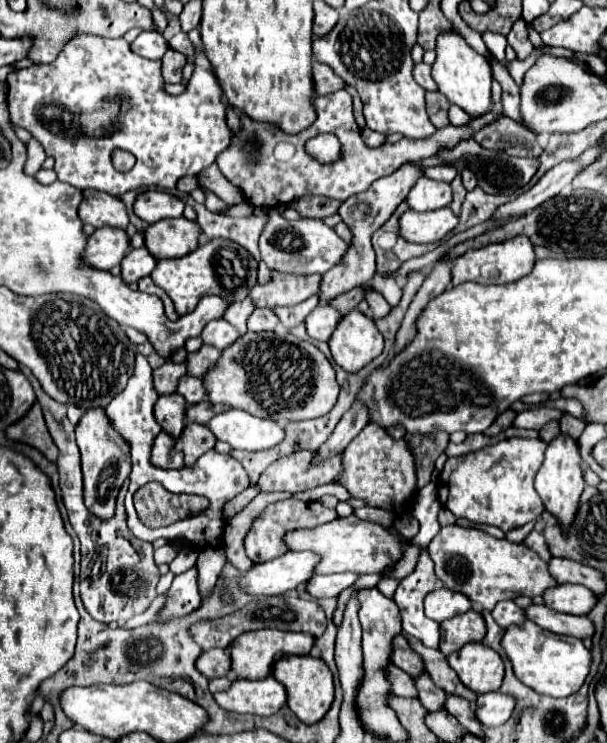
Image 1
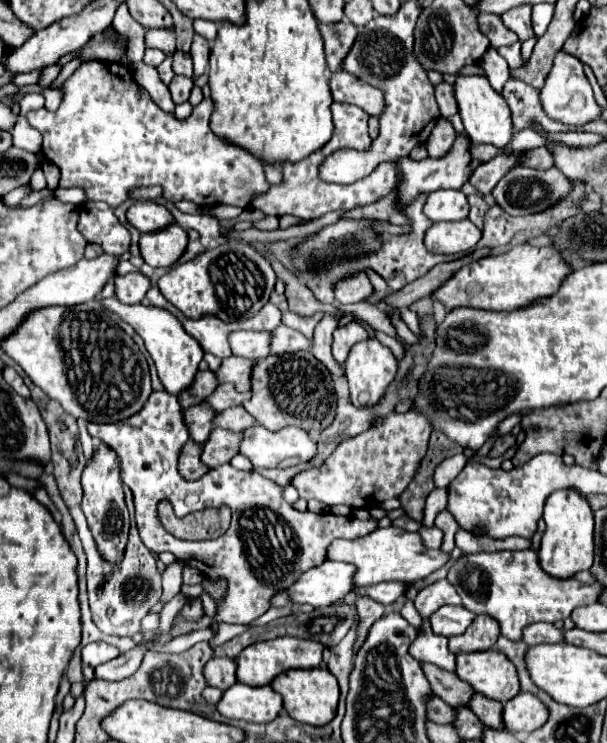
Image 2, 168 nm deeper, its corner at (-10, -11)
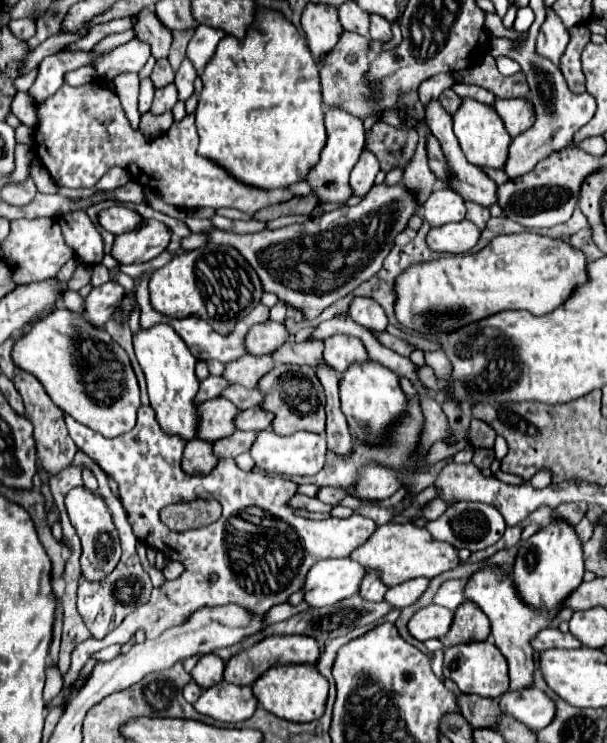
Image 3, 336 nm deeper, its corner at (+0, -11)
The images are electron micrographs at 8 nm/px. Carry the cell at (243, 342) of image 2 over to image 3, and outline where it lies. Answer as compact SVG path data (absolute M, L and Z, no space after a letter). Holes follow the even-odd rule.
M266 320L266 322L250 328L250 332L244 338L244 346L246 346L248 354L262 356L262 354L270 354L286 338L288 338L288 332L280 322Z

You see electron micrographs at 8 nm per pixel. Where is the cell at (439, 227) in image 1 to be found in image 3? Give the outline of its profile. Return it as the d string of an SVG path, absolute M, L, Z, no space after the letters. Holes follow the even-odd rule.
M462 220L462 222L430 228L426 236L426 244L434 252L462 254L462 252L468 252L478 242L478 236L480 236L480 230L472 222Z

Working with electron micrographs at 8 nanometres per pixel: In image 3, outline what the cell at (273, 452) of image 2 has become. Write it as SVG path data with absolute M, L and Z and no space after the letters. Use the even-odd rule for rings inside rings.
M262 430L256 434L256 440L250 448L250 456L254 458L256 468L286 476L314 476L324 466L324 454L326 438L312 432L294 432L290 436L278 436L270 430Z

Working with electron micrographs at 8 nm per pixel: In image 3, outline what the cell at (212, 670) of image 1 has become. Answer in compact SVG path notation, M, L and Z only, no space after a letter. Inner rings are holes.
M202 654L190 674L196 684L200 684L202 688L210 688L210 686L222 682L224 662L216 654Z

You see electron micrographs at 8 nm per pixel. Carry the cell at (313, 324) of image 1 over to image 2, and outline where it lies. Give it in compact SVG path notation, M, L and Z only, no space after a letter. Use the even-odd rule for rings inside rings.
M350 322L346 326L336 328L334 330L334 344L332 344L332 354L334 354L336 362L344 364L346 358L348 358L350 348L360 340L368 340L368 332L360 324Z

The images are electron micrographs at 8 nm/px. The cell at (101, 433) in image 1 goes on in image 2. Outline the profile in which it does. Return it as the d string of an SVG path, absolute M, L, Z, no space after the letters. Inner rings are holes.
M100 444L92 462L84 468L82 472L82 512L88 520L90 532L96 540L96 546L100 548L100 554L104 560L118 564L124 556L126 542L128 542L128 510L124 504L124 492L122 492L122 482L120 482L120 468L118 468L118 458L116 452L110 450L106 444Z

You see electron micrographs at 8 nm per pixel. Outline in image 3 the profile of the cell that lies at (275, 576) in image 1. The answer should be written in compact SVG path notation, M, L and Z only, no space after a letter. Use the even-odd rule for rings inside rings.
M348 558L322 560L314 564L304 580L304 602L310 608L332 606L358 592L364 568Z

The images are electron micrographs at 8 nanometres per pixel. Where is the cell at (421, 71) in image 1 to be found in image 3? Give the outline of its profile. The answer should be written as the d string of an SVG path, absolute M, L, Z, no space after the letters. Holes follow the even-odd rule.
M444 90L438 98L438 102L442 104L442 108L448 112L448 114L454 114L454 108L458 108L458 100L460 96L456 96L452 90Z

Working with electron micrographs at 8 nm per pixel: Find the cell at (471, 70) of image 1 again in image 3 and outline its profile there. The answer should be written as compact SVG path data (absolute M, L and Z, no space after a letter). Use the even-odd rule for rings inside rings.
M462 98L458 110L454 112L454 134L460 142L460 148L466 156L466 160L474 166L490 166L490 168L502 168L502 164L506 162L506 152L508 152L508 144L510 144L510 136L504 128L502 118L498 116L494 106L482 104L474 98Z

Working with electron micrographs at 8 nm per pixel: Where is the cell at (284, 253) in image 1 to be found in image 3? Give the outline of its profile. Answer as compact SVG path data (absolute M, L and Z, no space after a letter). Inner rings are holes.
M356 296L350 302L348 314L354 322L358 322L358 324L366 326L368 330L374 330L374 332L384 330L388 324L384 308L374 298L368 298L368 296Z

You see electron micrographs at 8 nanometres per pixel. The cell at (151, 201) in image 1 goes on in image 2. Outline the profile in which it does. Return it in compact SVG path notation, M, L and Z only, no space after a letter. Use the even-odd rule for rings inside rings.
M134 202L126 212L126 220L140 232L156 232L174 222L172 214L156 202Z

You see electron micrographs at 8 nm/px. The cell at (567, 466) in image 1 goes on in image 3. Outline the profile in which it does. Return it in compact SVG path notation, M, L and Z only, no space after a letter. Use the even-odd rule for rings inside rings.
M552 518L544 528L530 536L520 546L514 562L514 584L520 596L534 608L548 608L554 612L564 598L580 586L584 574L584 552L576 528L560 518Z

